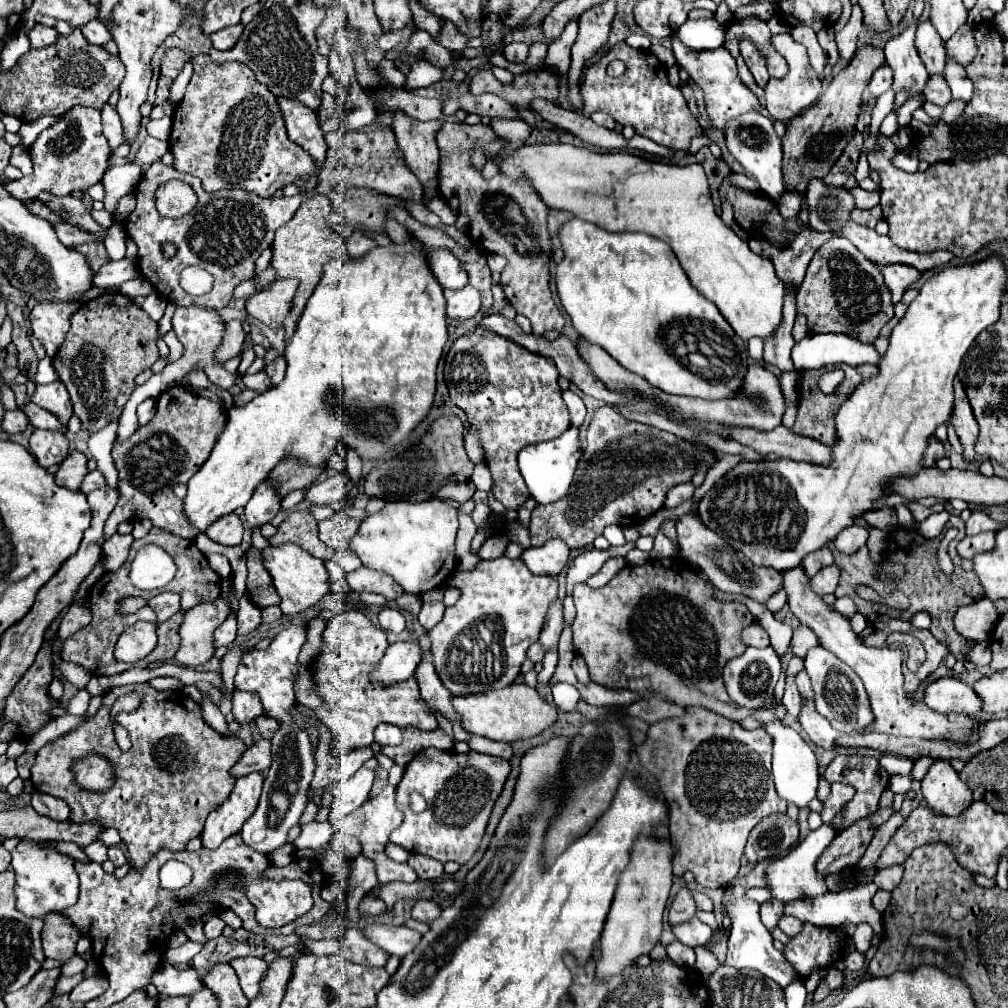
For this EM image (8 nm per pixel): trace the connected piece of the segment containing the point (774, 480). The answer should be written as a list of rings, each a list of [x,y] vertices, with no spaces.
[[[991,256],[979,264],[973,266],[959,266],[959,268],[945,268],[939,274],[931,276],[923,288],[919,290],[919,296],[909,304],[905,316],[899,320],[899,324],[893,328],[891,336],[889,336],[889,348],[887,352],[881,356],[879,362],[879,374],[873,378],[863,380],[853,394],[843,402],[843,408],[839,408],[839,412],[835,414],[835,430],[837,430],[837,442],[831,446],[831,462],[827,466],[819,466],[819,464],[809,464],[809,462],[795,462],[789,458],[763,458],[757,462],[739,462],[737,466],[733,466],[723,478],[719,478],[715,482],[715,486],[701,498],[699,502],[699,518],[703,520],[703,524],[707,528],[711,528],[713,532],[717,532],[727,544],[735,546],[737,550],[741,550],[747,558],[751,558],[751,562],[759,564],[759,566],[771,566],[775,570],[779,570],[781,574],[785,570],[791,570],[795,566],[801,564],[801,560],[805,558],[805,554],[811,554],[813,550],[823,548],[825,544],[833,542],[841,530],[845,530],[847,526],[855,524],[857,518],[861,518],[865,512],[877,510],[877,500],[889,496],[889,486],[897,480],[897,478],[915,478],[915,474],[919,474],[919,470],[923,468],[923,454],[927,450],[927,442],[929,438],[935,434],[935,428],[949,422],[953,408],[955,408],[955,398],[953,398],[953,380],[955,374],[959,370],[961,358],[965,356],[965,352],[969,350],[969,346],[973,344],[973,340],[977,338],[977,334],[981,330],[985,330],[987,326],[991,326],[995,320],[999,320],[999,304],[1001,304],[1001,296],[1005,294],[1005,268],[1003,262],[997,256]]]

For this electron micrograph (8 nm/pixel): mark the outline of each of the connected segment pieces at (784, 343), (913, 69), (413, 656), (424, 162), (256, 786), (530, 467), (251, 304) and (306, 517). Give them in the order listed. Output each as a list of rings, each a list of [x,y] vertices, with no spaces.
[[[785,294],[785,306],[783,306],[783,322],[779,324],[779,330],[771,334],[771,338],[765,338],[765,350],[763,360],[777,366],[781,372],[795,370],[791,360],[791,348],[795,344],[791,336],[791,328],[795,322],[795,294]]]
[[[907,28],[901,36],[893,38],[885,46],[885,60],[895,72],[893,92],[907,92],[907,94],[921,94],[929,74],[917,54],[913,44],[915,28]]]
[[[405,640],[391,644],[379,664],[379,668],[371,674],[375,684],[395,684],[411,678],[423,660],[423,652],[417,640]]]
[[[403,110],[393,112],[391,128],[413,172],[417,172],[417,168],[439,168],[439,148],[435,142],[439,126],[443,126],[441,120],[419,122],[409,118]]]
[[[255,772],[235,782],[235,788],[229,798],[207,816],[205,828],[199,836],[203,848],[217,848],[225,838],[241,830],[243,822],[255,812],[255,806],[261,796],[261,786],[263,776]]]
[[[571,426],[559,438],[523,448],[519,452],[519,468],[521,468],[521,474],[525,478],[525,484],[531,492],[531,496],[539,504],[549,504],[549,502],[563,498],[569,490],[569,484],[573,480],[573,472],[577,468],[581,454],[583,454],[583,450],[581,450],[581,442],[579,442],[579,428],[575,428],[575,426]]]
[[[275,278],[269,290],[259,290],[247,298],[245,310],[261,324],[277,328],[291,310],[291,300],[299,286],[297,278]]]
[[[309,510],[291,512],[277,528],[277,534],[269,538],[273,546],[281,546],[285,542],[295,542],[311,556],[321,560],[333,558],[333,548],[325,546],[317,536],[317,520],[309,514]]]

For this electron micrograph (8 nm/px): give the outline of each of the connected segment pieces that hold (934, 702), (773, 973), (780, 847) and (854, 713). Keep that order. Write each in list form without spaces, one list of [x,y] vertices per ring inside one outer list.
[[[939,678],[925,688],[925,704],[941,714],[967,712],[979,714],[983,700],[973,692],[971,686],[963,684],[957,678]]]
[[[725,894],[725,898],[727,898],[727,904],[725,904],[725,910],[727,910],[727,916],[731,918],[731,932],[729,932],[729,950],[727,950],[727,966],[733,966],[733,968],[753,968],[753,970],[759,970],[763,976],[767,976],[767,978],[771,978],[771,980],[775,980],[781,988],[785,988],[787,984],[791,984],[797,976],[795,976],[795,970],[793,970],[793,966],[791,964],[787,964],[787,958],[779,952],[779,950],[775,950],[773,948],[773,938],[771,938],[771,934],[769,934],[769,930],[763,926],[763,922],[761,922],[761,918],[759,918],[759,904],[755,902],[755,900],[749,900],[749,898],[729,898],[727,894]]]
[[[771,814],[763,818],[749,834],[745,856],[751,862],[769,860],[775,852],[787,850],[799,838],[799,824],[787,814]]]
[[[821,646],[811,648],[805,656],[805,672],[813,686],[815,708],[831,722],[835,730],[843,734],[853,734],[863,726],[867,726],[867,722],[871,722],[871,704],[861,678],[855,674],[853,668],[843,664],[835,654],[831,654]]]

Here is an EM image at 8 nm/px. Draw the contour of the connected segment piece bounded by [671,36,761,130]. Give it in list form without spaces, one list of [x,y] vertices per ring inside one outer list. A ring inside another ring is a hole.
[[[671,36],[671,46],[673,46],[673,54],[677,58],[677,64],[689,72],[691,80],[695,84],[699,84],[699,88],[705,94],[705,108],[709,118],[713,120],[715,128],[723,130],[725,122],[749,112],[749,110],[759,110],[761,102],[759,98],[739,80],[737,76],[737,66],[735,66],[735,58],[723,48],[715,48],[715,50],[687,50],[687,46],[683,46],[683,42],[679,42],[679,38]]]

